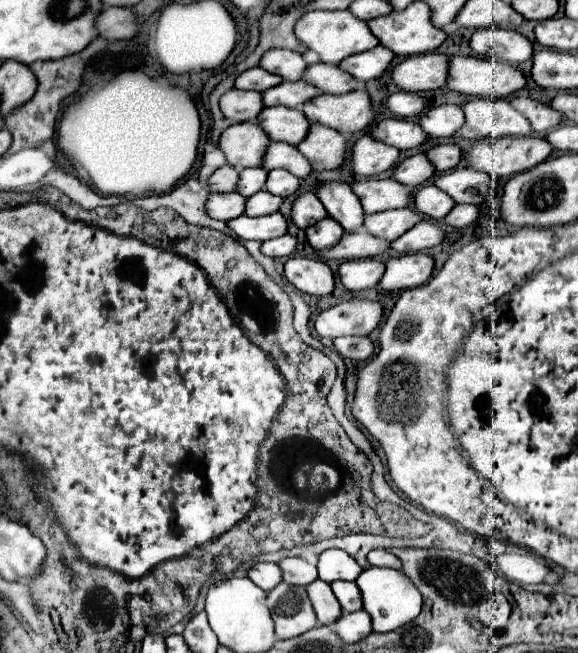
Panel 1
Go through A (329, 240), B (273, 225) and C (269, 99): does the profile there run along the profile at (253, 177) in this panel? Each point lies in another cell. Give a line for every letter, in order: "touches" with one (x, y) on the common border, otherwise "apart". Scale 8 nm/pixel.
A: apart
B: apart
C: apart

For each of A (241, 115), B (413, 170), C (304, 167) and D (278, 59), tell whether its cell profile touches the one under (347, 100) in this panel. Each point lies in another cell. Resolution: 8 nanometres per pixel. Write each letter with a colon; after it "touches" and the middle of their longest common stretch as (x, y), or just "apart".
A: apart
B: apart
C: apart
D: apart

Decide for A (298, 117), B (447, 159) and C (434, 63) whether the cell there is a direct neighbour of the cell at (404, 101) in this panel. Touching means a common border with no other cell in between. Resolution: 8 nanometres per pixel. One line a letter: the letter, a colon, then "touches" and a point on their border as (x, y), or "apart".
A: apart
B: apart
C: touches (409, 91)

